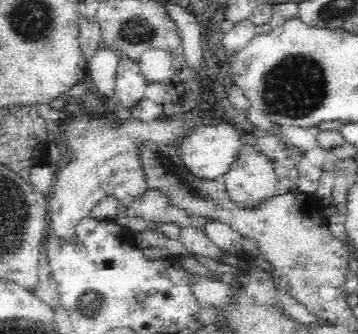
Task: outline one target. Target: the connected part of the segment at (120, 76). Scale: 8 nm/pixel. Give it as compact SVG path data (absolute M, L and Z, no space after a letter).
M122 56L116 80L113 98L118 105L132 109L144 99L148 81L142 75L138 62Z

